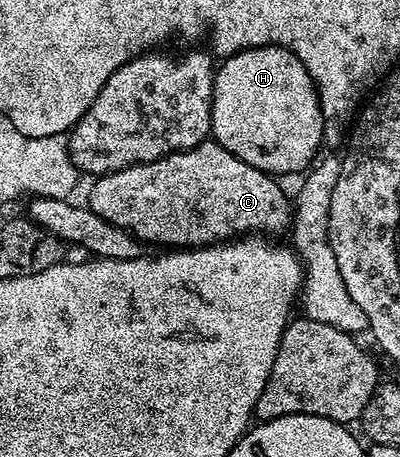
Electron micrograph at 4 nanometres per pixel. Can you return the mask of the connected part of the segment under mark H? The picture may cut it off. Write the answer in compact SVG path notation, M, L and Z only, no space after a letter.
M270 44L264 48L247 48L235 56L226 57L220 64L223 65L218 65L211 97L211 136L215 143L225 146L225 150L249 166L269 172L276 178L310 169L320 155L319 144L324 143L325 121L323 108L319 105L319 92L303 63L289 50Z

